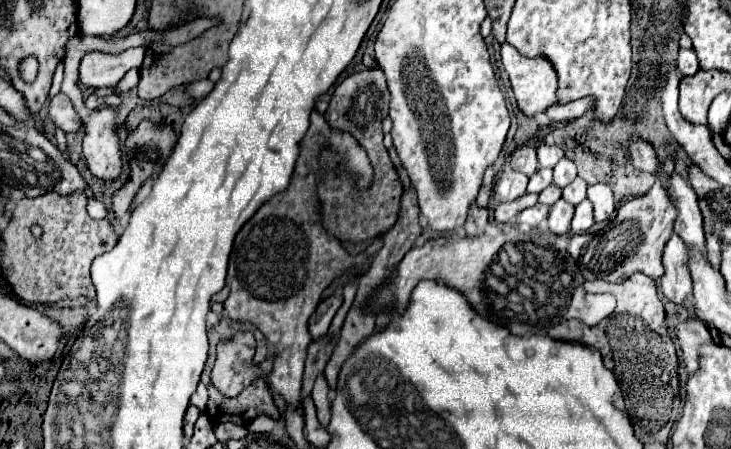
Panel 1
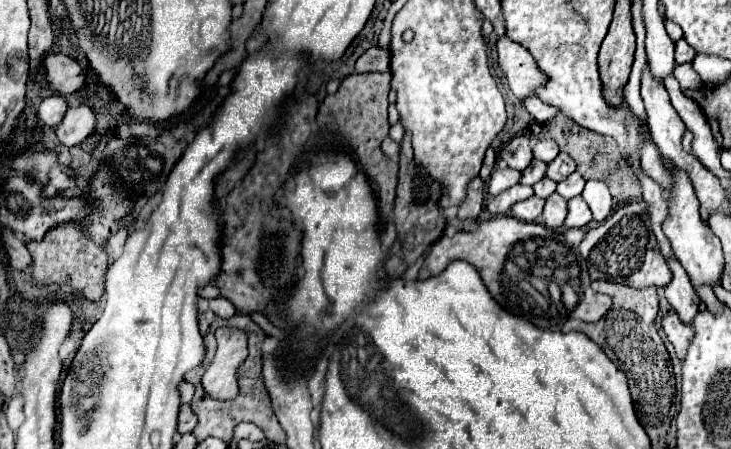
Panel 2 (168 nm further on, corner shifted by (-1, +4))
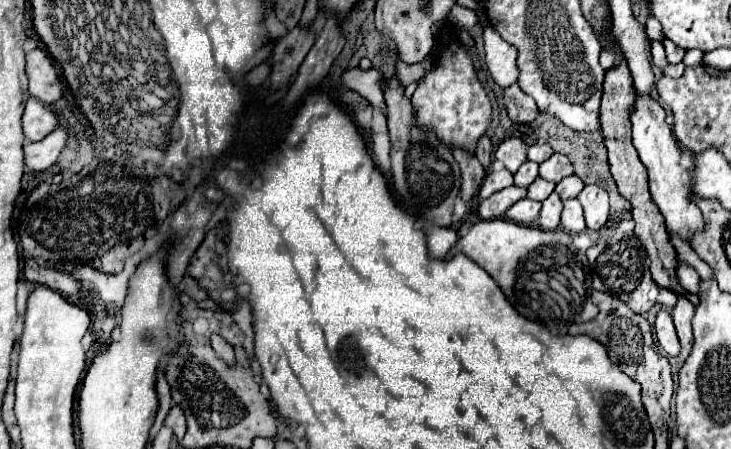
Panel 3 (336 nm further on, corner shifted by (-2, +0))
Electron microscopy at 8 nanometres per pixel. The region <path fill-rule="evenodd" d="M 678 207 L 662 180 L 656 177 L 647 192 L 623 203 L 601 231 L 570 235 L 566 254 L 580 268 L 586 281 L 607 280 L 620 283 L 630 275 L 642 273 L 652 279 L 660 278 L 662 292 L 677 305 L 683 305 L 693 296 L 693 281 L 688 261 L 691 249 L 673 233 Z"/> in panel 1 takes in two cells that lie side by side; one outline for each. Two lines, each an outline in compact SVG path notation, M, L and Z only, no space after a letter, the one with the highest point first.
M656 177L647 194L623 203L609 219L610 222L605 229L570 235L566 254L578 264L586 281L600 279L620 283L635 273L642 273L652 279L660 278L664 274L664 245L673 234L677 216L676 201L673 201L667 186Z
M673 233L664 245L661 291L677 305L683 305L690 296L693 296L693 281L688 266L690 255L691 249L686 247L684 240L678 234Z

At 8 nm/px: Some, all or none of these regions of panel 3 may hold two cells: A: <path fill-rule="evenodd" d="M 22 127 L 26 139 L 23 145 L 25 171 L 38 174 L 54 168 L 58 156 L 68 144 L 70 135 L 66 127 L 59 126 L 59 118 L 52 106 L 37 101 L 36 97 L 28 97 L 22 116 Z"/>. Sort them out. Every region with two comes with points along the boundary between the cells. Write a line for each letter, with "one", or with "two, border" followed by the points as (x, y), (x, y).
A: two, border (59, 126), (40, 139), (26, 142)

